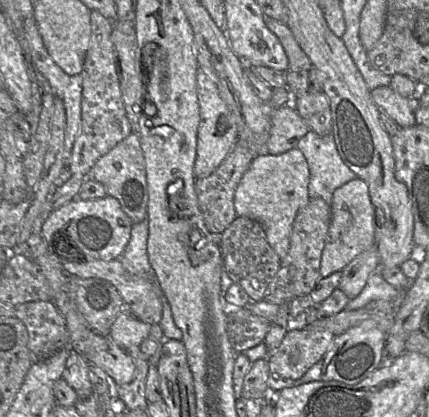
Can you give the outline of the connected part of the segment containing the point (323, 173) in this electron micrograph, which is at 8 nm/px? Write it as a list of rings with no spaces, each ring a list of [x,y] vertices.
[[[309,130],[299,140],[297,147],[303,153],[309,166],[310,198],[320,197],[330,205],[334,191],[357,177],[343,162],[332,133],[319,136]]]

